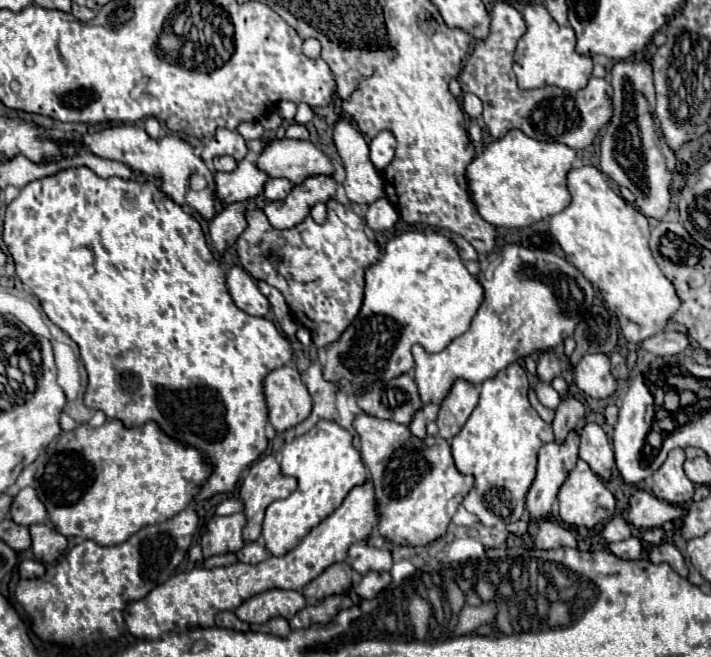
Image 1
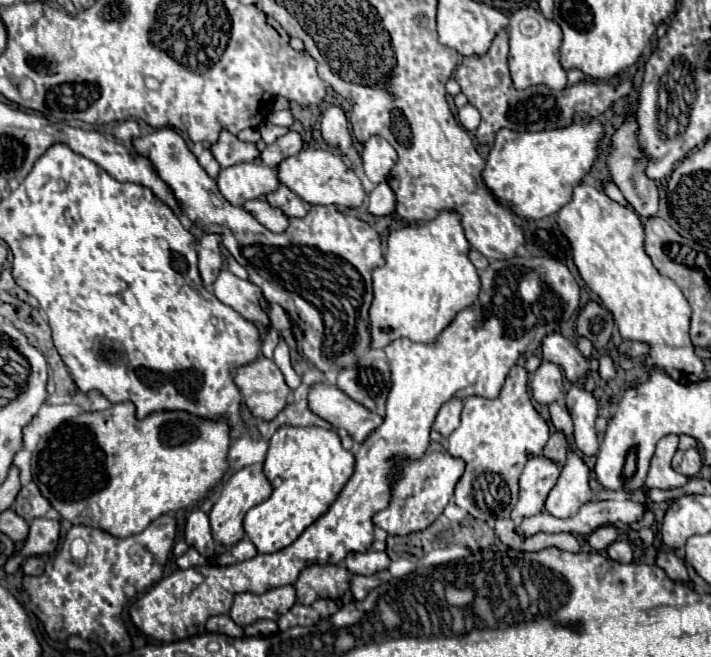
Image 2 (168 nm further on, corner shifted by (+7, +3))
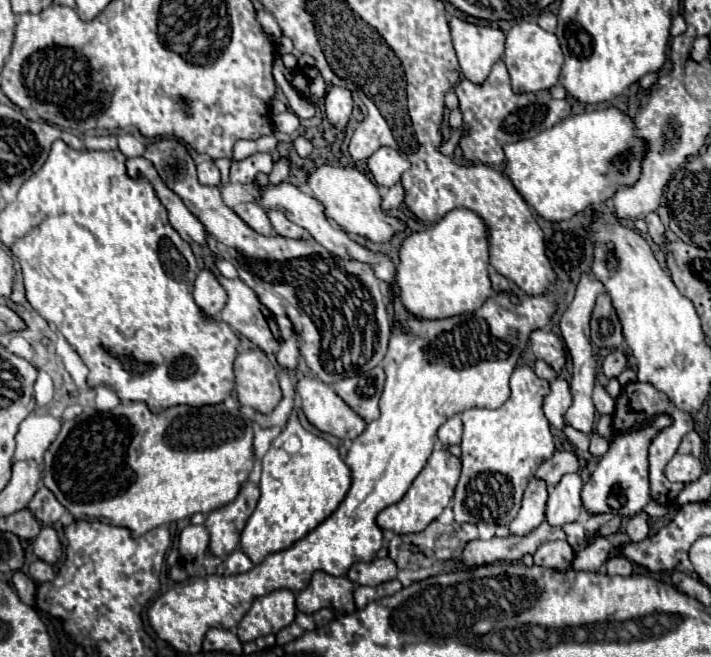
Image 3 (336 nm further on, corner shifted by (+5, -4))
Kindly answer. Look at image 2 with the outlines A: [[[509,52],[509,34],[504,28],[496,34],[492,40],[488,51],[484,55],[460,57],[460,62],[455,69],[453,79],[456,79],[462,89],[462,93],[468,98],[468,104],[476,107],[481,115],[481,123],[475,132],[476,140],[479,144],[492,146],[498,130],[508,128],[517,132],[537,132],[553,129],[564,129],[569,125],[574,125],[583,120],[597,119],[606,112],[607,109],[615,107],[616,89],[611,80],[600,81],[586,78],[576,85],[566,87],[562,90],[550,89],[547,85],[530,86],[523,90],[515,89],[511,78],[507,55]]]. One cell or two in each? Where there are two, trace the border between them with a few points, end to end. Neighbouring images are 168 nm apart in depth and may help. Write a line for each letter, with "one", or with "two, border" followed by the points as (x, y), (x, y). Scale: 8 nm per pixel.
A: one

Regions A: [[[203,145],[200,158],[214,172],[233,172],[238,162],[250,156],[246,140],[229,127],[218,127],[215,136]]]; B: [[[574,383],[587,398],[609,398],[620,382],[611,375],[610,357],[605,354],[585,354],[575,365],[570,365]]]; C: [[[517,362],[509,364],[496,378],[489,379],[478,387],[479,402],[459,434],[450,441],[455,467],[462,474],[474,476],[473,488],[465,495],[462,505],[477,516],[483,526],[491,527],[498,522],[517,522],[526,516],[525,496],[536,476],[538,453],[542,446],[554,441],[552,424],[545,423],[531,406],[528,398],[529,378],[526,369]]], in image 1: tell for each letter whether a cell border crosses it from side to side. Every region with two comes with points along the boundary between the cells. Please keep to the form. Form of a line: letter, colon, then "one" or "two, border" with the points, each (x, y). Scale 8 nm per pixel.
A: two, border (237, 162), (230, 155), (218, 155), (211, 162), (213, 167)
B: one
C: one

